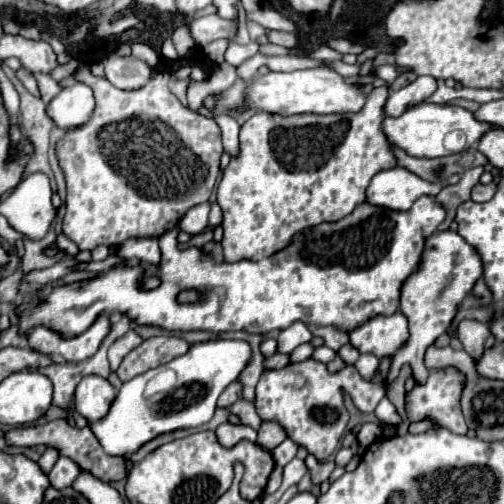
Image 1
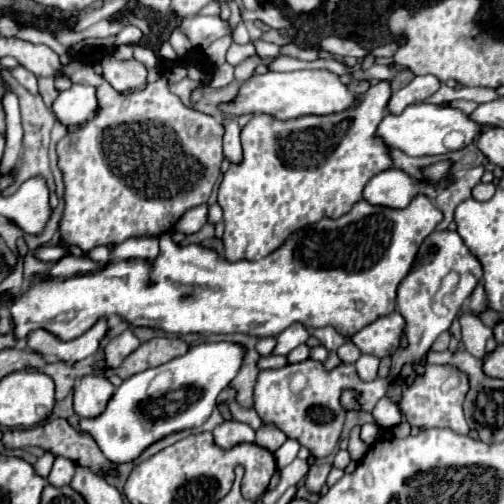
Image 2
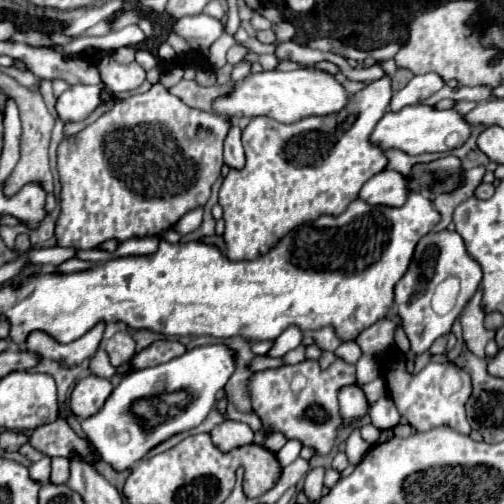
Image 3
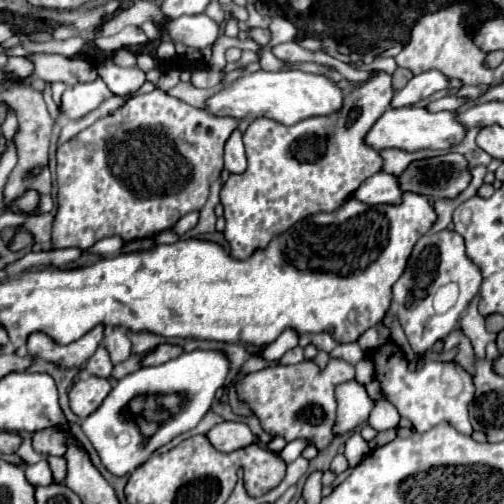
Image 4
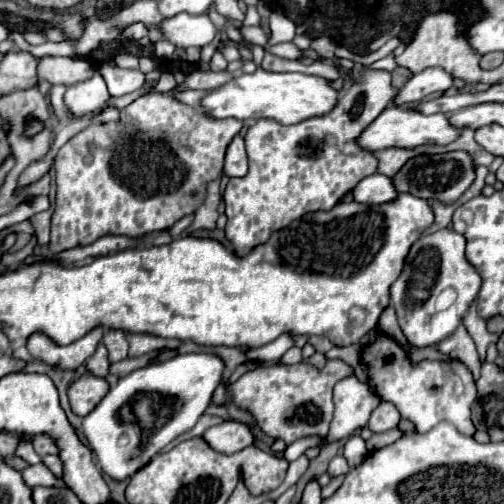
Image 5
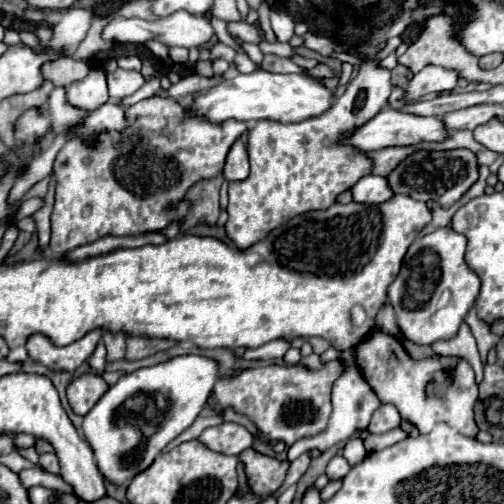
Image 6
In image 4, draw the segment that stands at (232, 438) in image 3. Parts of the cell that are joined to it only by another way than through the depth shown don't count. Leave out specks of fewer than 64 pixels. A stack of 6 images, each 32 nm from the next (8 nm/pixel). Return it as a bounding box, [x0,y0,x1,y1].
[206,422,254,452]

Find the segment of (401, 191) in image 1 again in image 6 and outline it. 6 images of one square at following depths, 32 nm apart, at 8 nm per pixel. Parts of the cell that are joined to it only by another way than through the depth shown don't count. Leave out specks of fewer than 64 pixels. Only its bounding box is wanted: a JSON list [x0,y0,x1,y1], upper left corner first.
[350,174,392,204]

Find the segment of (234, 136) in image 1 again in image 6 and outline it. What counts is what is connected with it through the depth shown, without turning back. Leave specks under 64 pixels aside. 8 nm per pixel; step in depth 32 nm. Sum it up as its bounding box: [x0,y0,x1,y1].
[224,140,250,182]

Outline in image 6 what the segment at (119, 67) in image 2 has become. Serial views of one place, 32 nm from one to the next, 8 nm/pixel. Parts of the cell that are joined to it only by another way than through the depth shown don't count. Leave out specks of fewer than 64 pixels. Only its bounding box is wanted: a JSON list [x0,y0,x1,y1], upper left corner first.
[106,68,144,100]

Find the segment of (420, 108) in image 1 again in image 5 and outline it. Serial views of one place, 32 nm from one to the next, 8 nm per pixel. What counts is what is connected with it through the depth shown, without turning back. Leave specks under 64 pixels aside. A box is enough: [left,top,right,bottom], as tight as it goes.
[358,106,458,152]

